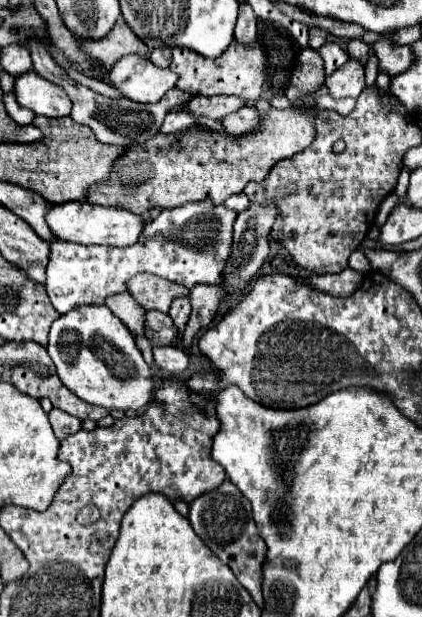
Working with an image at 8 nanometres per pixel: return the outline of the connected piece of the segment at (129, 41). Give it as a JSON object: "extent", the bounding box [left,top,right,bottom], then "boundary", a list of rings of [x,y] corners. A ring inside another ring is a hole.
{"extent":[82,24,148,66],"boundary":[[[116,24],[116,28],[110,32],[110,38],[102,38],[102,42],[92,42],[90,46],[82,48],[106,66],[110,66],[110,62],[116,62],[122,54],[148,54],[144,42],[138,42],[126,24]]]}

